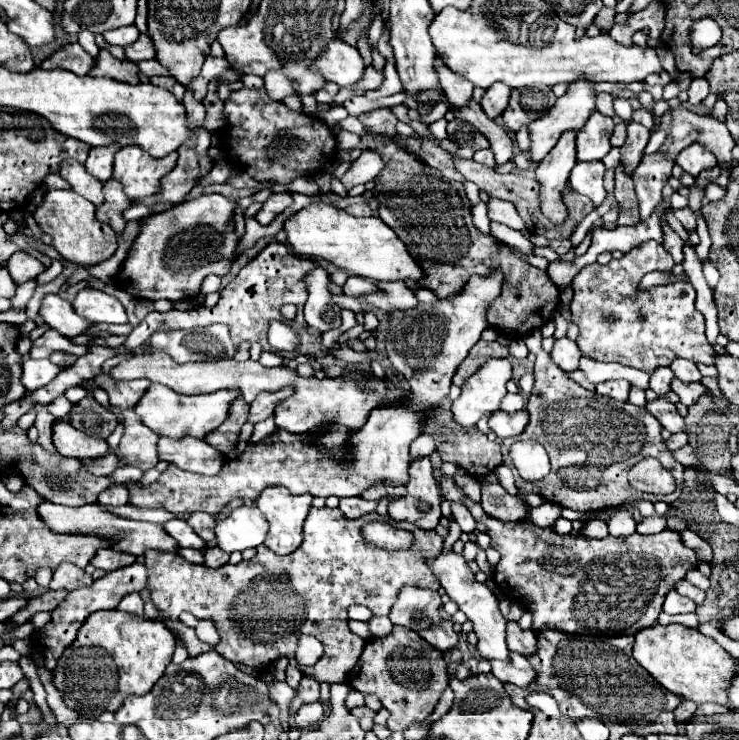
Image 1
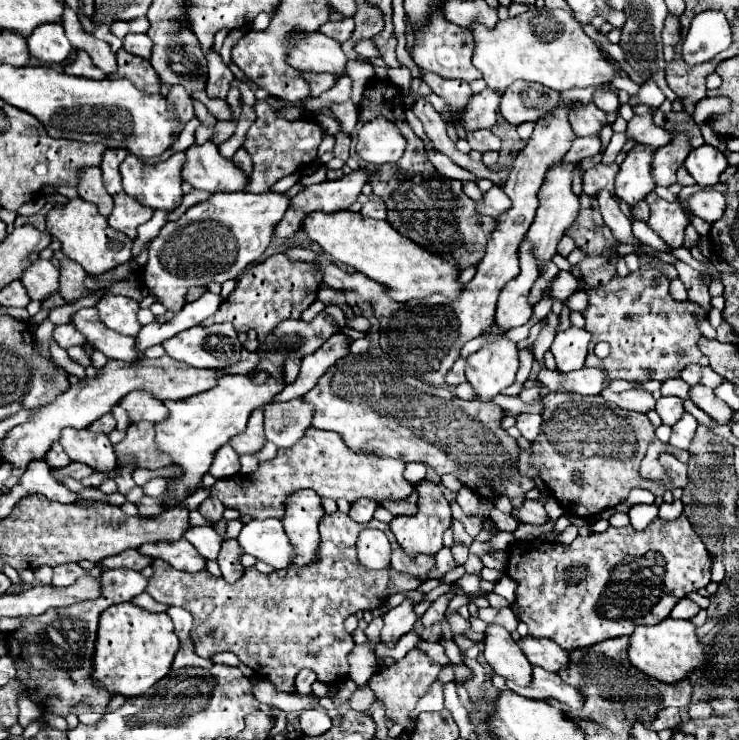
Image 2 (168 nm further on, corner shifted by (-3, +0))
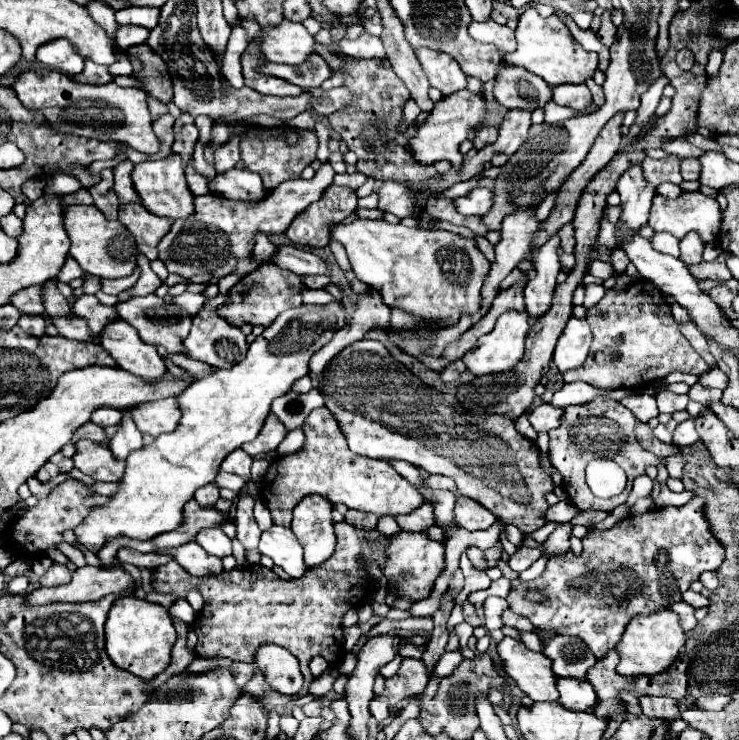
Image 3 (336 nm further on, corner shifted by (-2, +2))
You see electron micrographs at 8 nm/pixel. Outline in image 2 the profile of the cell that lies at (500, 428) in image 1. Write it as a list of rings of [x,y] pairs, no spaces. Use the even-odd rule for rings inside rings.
[[[522,413],[518,415],[516,427],[522,431],[522,435],[528,441],[534,441],[540,433],[540,425],[542,425],[542,415],[532,415],[532,413]]]

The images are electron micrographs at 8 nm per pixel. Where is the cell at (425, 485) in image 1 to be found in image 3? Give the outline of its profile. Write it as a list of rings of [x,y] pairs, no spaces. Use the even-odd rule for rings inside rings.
[[[399,531],[391,537],[391,543],[385,551],[385,555],[389,557],[389,561],[383,565],[383,575],[387,579],[395,579],[399,581],[399,591],[401,597],[411,599],[411,601],[419,601],[429,597],[435,579],[441,575],[445,563],[445,547],[439,541],[433,541],[431,537],[427,537],[427,531]]]

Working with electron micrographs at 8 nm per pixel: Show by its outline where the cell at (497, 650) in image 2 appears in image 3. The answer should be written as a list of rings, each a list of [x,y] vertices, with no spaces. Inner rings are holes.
[[[513,637],[499,641],[497,653],[505,677],[511,679],[533,701],[557,699],[559,693],[555,687],[555,673],[551,671],[551,661],[543,653],[527,649]]]

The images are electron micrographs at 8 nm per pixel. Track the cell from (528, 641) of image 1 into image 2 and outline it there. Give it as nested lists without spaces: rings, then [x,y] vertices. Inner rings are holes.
[[[524,637],[518,641],[518,647],[524,651],[528,661],[536,667],[542,667],[546,671],[562,671],[570,665],[570,655],[564,651],[558,643],[550,639],[536,639],[536,637]]]

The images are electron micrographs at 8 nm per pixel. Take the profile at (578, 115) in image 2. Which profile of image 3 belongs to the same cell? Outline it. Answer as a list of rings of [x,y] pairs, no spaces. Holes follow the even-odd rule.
[[[557,85],[553,87],[553,101],[577,111],[579,115],[587,115],[587,109],[591,107],[591,93],[587,85]]]

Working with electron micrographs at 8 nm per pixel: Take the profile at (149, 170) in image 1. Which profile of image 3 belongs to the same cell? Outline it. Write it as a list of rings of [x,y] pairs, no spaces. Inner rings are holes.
[[[171,153],[169,157],[165,157],[161,161],[145,161],[145,163],[135,165],[131,179],[133,179],[133,187],[135,187],[141,203],[153,215],[171,217],[171,219],[185,219],[193,213],[193,195],[185,183],[183,161],[177,153]]]

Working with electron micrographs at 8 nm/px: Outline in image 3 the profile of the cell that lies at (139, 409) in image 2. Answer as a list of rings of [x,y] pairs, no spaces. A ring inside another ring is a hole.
[[[159,399],[151,403],[141,403],[129,409],[139,431],[149,433],[153,437],[161,433],[169,433],[177,427],[181,419],[181,411],[177,407],[177,399]]]

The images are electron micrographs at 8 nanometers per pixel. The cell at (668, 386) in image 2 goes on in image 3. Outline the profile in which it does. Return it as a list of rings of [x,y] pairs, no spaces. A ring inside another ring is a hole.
[[[695,383],[693,387],[689,387],[689,399],[691,401],[699,401],[703,405],[707,405],[707,401],[719,401],[721,399],[721,393],[719,389],[707,389],[707,387],[701,387],[699,383]]]

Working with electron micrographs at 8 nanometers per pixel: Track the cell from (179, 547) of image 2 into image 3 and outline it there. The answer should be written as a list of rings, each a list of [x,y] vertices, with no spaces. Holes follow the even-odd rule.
[[[189,541],[185,545],[173,547],[169,553],[177,563],[181,563],[181,567],[185,567],[185,571],[189,571],[189,575],[195,577],[203,577],[203,575],[217,575],[223,571],[221,559],[209,555],[201,545],[197,545],[195,541]]]

